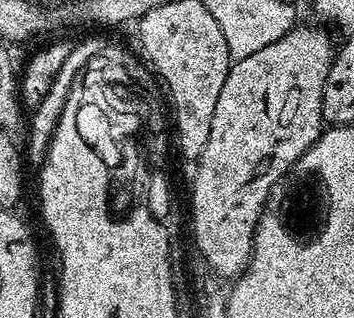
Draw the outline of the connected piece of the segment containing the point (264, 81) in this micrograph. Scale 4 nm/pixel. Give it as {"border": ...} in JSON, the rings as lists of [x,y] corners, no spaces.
{"border":[[[294,26],[289,32],[283,34],[271,46],[263,46],[263,50],[251,54],[247,58],[236,61],[227,74],[227,82],[223,82],[223,90],[219,90],[219,102],[215,102],[215,118],[211,118],[211,138],[207,138],[207,146],[203,146],[203,154],[195,162],[197,173],[193,176],[193,240],[201,251],[200,259],[209,266],[211,273],[221,278],[236,278],[246,271],[253,254],[253,229],[261,211],[265,209],[265,200],[270,192],[282,183],[283,177],[292,168],[293,163],[315,143],[323,131],[321,119],[321,103],[323,102],[323,86],[327,82],[329,67],[335,55],[335,44],[329,41],[329,36],[321,28],[300,28]]]}

